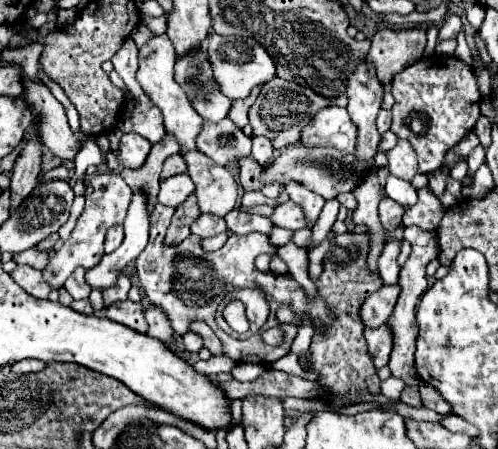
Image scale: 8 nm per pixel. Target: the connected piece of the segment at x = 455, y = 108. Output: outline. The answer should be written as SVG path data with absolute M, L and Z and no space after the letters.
M428 56L422 58L420 62L404 68L400 74L394 76L392 80L392 96L396 100L396 104L392 106L392 132L402 138L408 140L412 144L412 148L418 154L418 162L420 162L420 174L430 174L436 172L438 168L442 168L444 164L444 156L450 148L454 148L476 124L476 120L480 118L480 102L482 96L478 92L476 86L476 76L474 70L470 66L466 66L464 62L460 62L456 56Z

